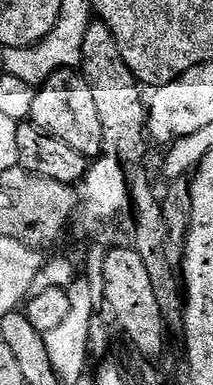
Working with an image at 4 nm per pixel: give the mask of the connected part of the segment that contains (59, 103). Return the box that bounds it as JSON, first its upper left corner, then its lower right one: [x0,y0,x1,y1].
[30,69,104,158]

